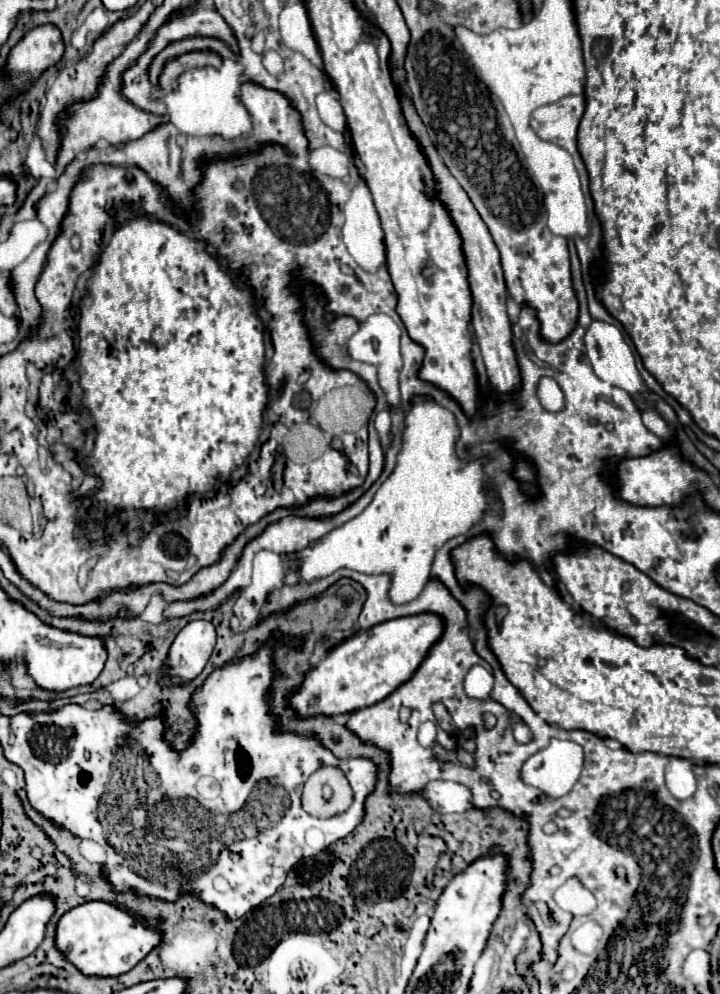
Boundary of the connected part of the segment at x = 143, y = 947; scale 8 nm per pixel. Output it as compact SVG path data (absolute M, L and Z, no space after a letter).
M85 902L65 912L59 918L55 934L57 950L65 956L65 960L71 962L81 974L99 978L117 978L129 972L159 944L159 940L157 930L147 928L127 912L105 902Z

